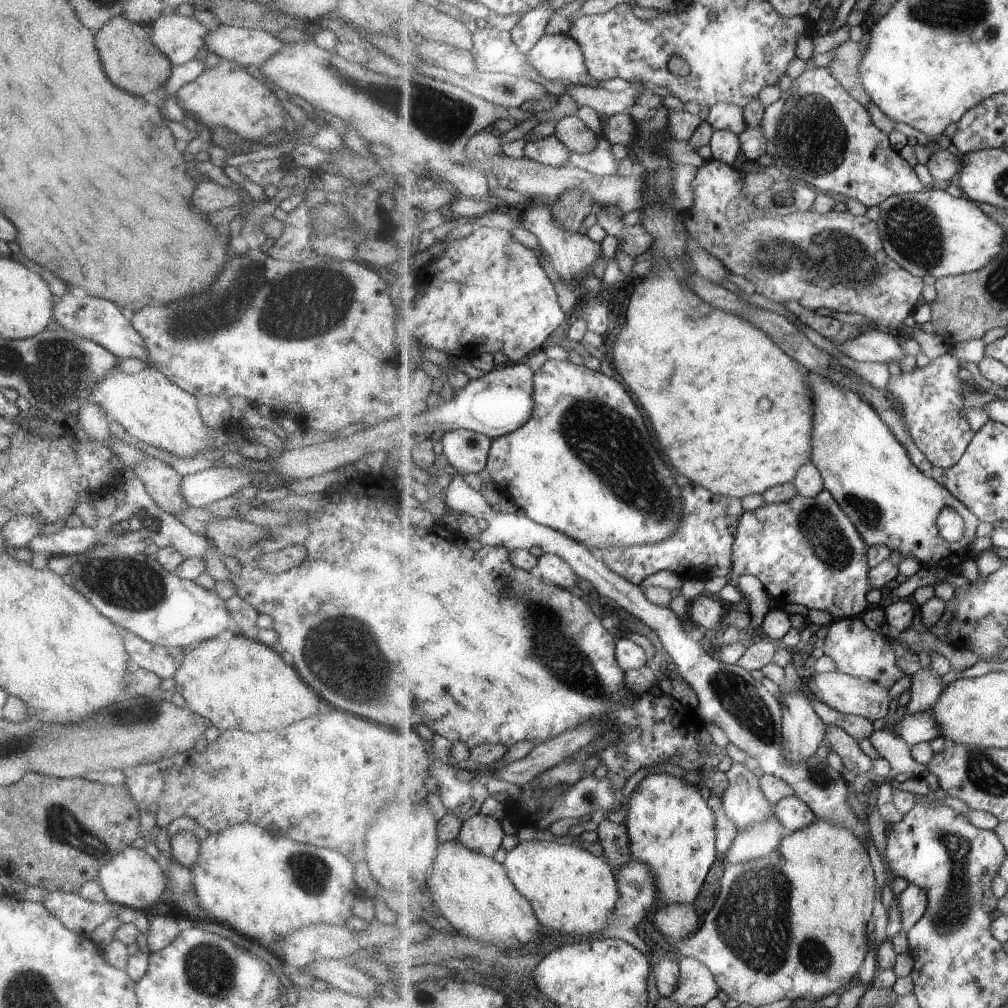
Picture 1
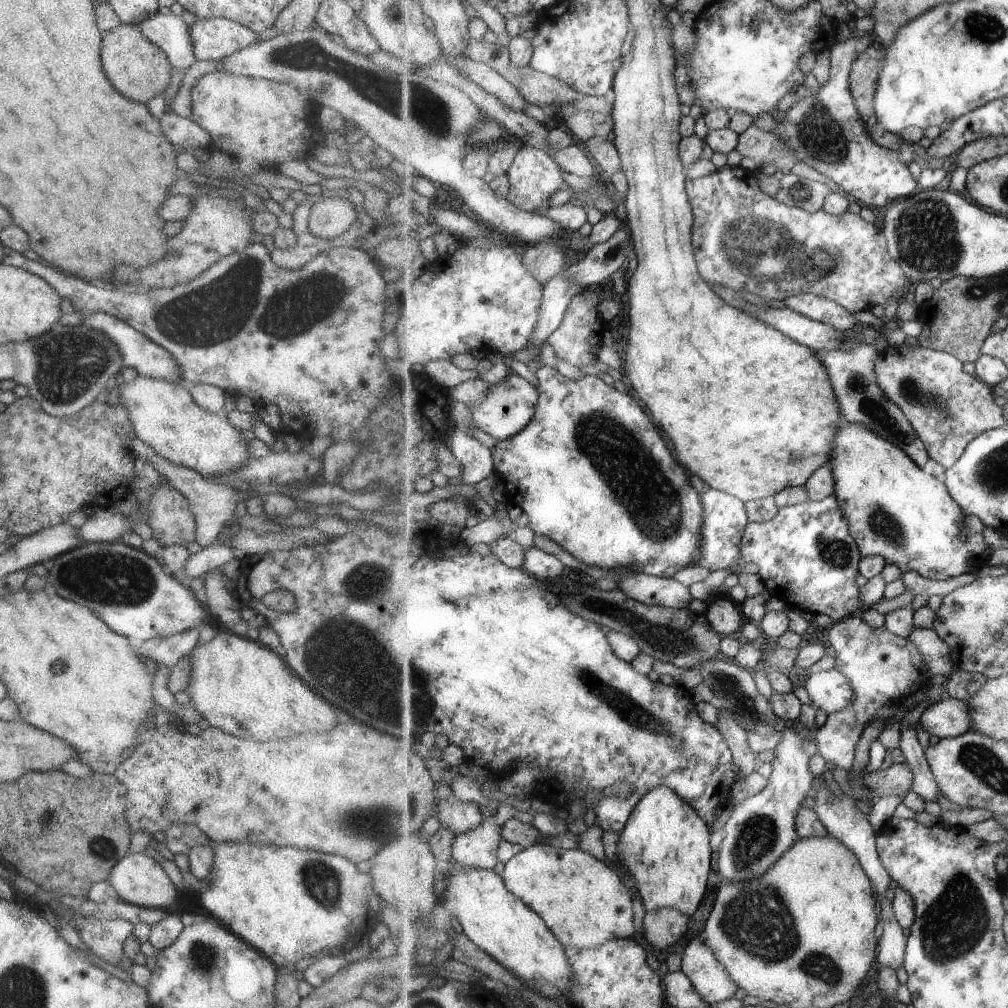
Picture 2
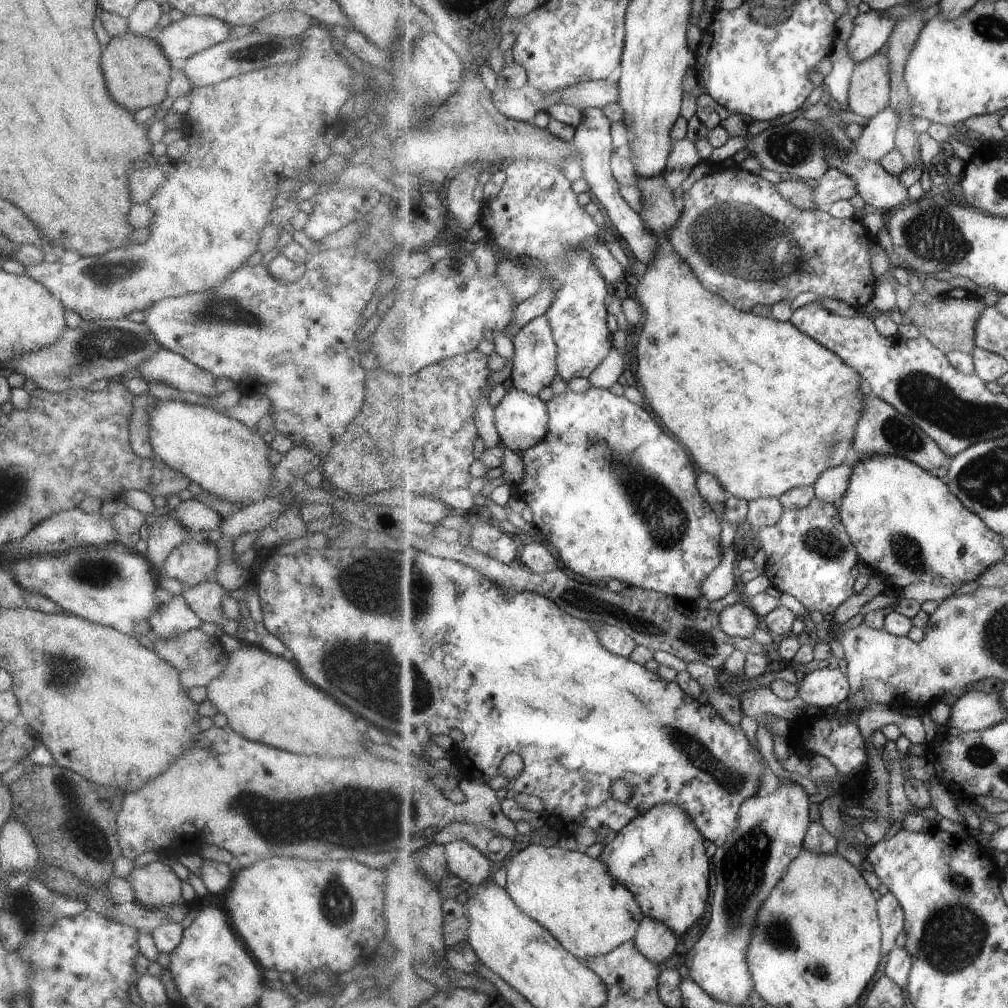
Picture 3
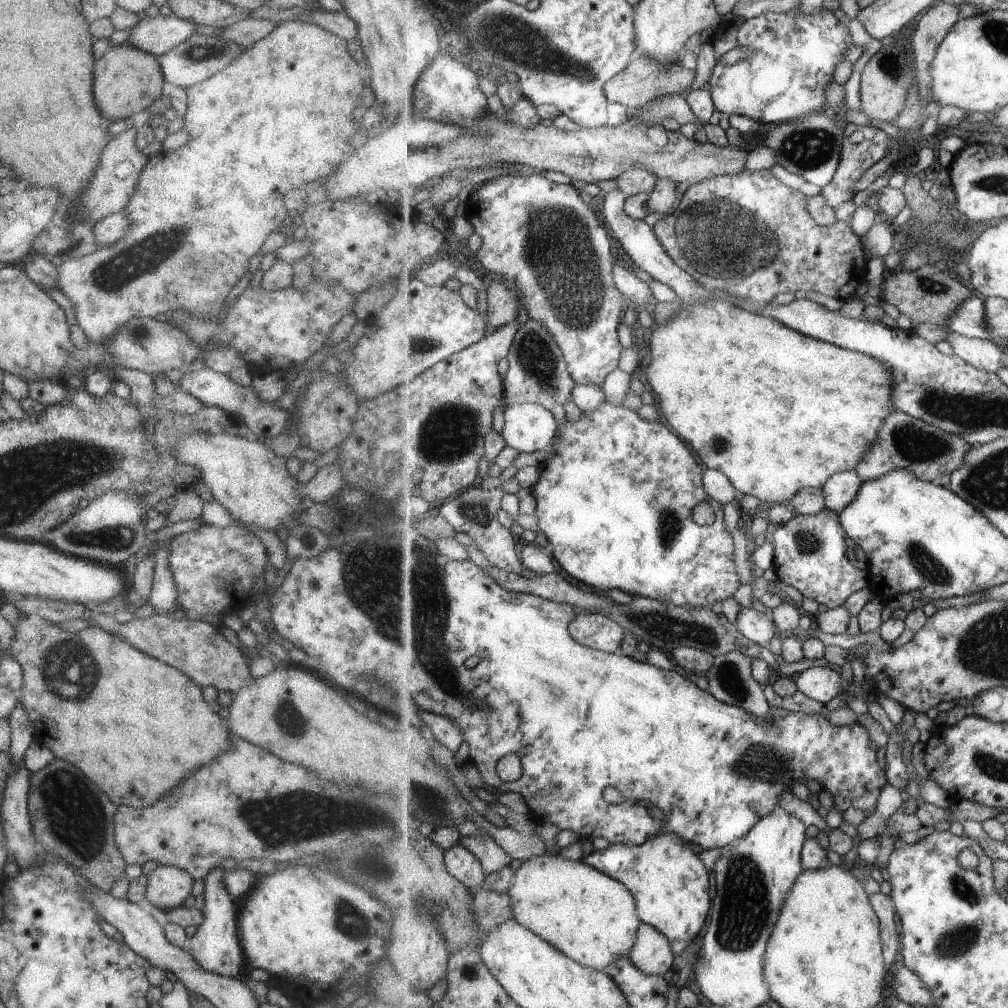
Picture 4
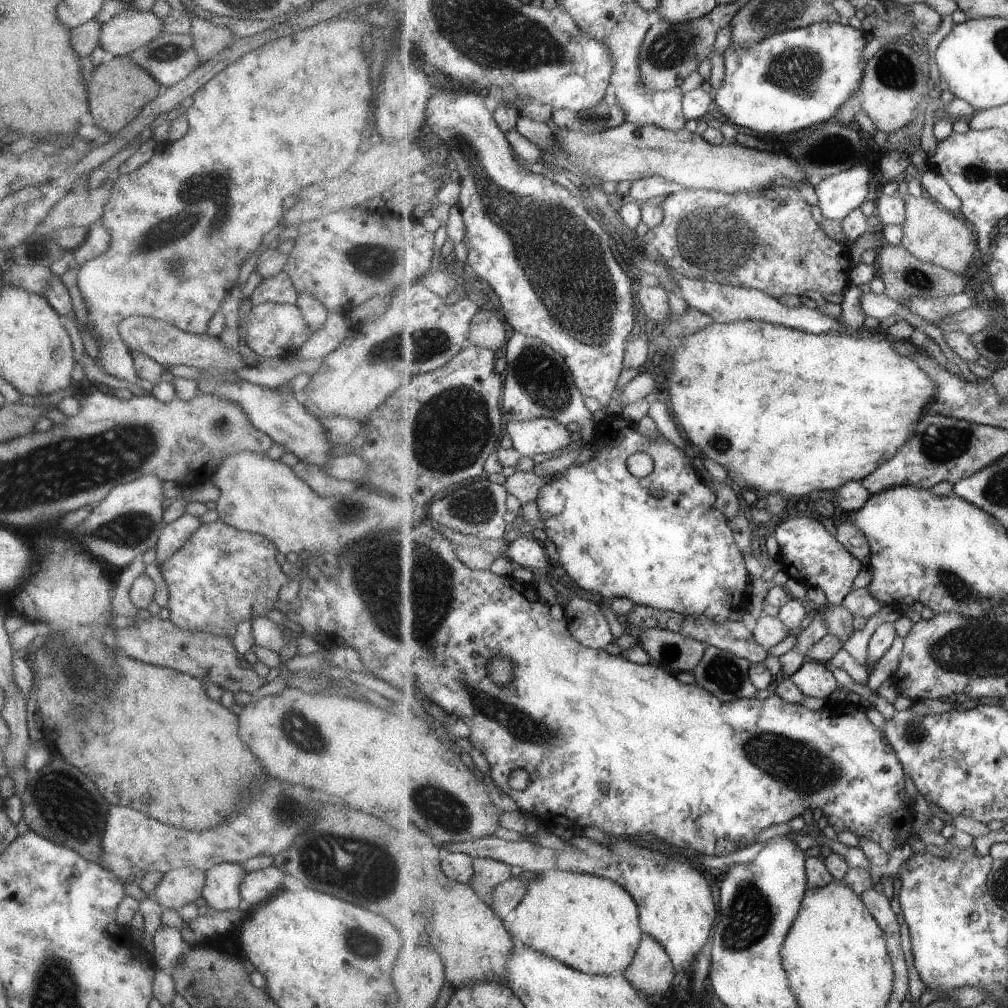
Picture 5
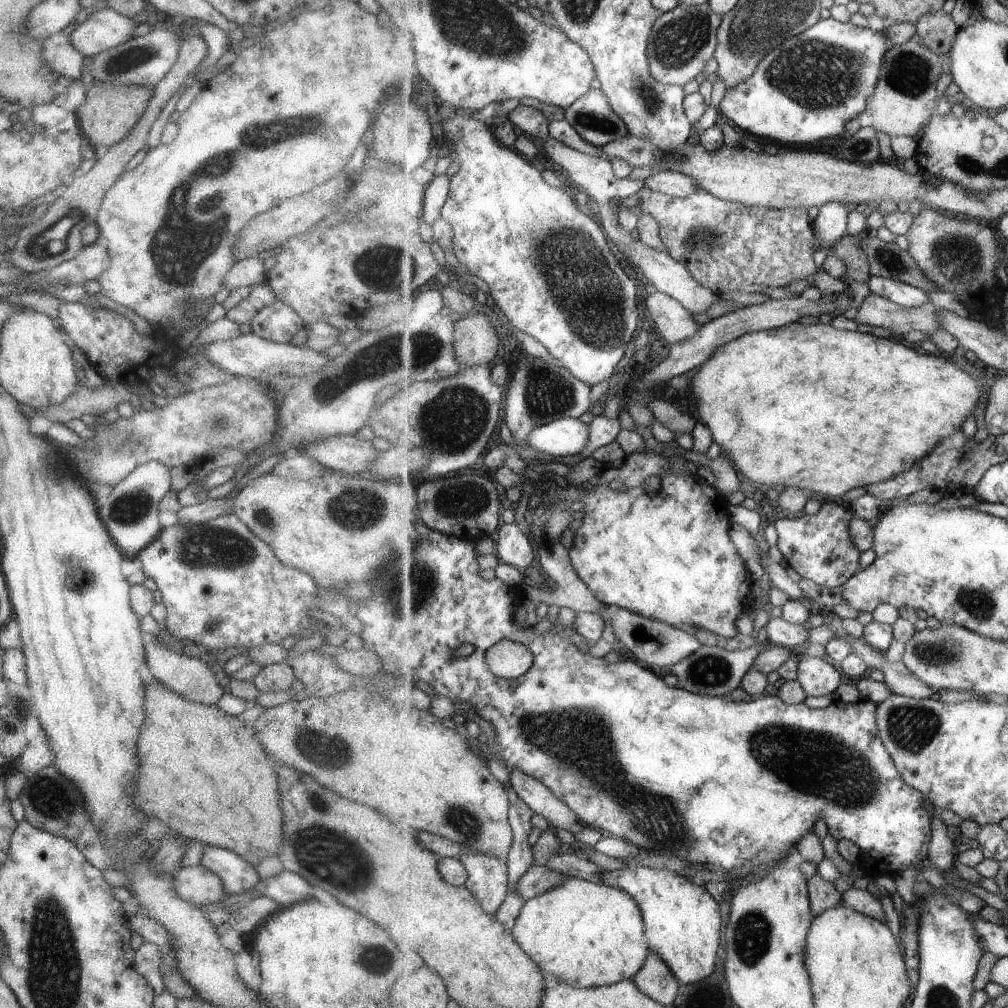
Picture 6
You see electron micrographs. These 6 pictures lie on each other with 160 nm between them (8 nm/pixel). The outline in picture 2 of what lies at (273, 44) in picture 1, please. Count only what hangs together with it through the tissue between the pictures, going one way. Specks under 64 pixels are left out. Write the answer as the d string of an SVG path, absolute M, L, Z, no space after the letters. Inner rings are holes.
M221 17L197 19L188 33L196 60L218 61L259 41L257 34L246 26Z

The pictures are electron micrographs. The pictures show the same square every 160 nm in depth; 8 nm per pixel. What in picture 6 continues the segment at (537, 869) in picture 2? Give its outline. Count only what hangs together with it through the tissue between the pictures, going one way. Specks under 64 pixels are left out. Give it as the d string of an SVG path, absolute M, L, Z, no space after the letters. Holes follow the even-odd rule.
M578 877L523 902L511 932L523 950L557 981L574 987L633 981L650 955L638 901L623 889Z

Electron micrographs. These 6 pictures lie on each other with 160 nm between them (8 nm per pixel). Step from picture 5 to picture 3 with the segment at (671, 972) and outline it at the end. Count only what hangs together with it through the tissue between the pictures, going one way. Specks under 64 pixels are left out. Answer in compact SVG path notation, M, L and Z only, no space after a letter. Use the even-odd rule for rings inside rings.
M644 917L641 920L634 943L651 962L659 963L669 960L675 954L678 936L666 924Z

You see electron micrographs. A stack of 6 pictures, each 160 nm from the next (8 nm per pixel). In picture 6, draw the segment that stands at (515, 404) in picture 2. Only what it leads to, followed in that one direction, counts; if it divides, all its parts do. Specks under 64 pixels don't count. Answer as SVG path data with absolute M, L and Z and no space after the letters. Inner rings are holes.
M563 417L538 428L528 443L553 457L577 456L590 439L590 425L579 417Z

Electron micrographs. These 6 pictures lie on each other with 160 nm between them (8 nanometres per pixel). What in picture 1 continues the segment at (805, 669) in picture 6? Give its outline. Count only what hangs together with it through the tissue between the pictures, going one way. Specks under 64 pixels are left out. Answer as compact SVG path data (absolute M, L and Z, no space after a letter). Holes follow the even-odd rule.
M837 670L830 673L815 674L810 689L815 698L821 699L832 709L848 715L861 715L873 721L889 714L889 704L891 704L889 692L875 681L854 677Z

